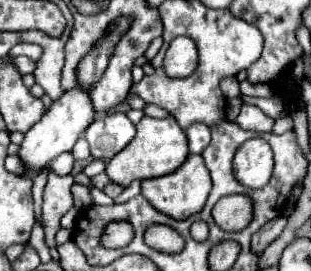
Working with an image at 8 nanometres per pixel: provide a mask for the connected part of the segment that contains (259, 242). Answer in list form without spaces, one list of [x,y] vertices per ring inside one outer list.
[[[277,216],[275,220],[271,220],[271,222],[267,222],[255,236],[253,236],[253,242],[251,242],[251,250],[253,252],[263,252],[279,234],[281,234],[281,230],[285,228],[285,224],[287,224],[287,216]]]

